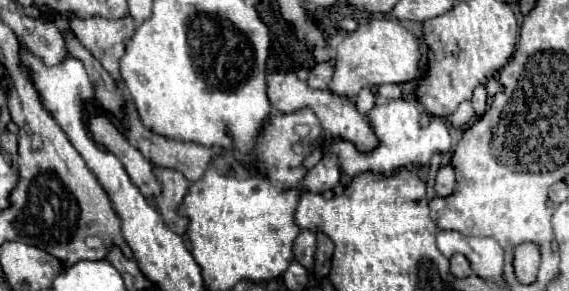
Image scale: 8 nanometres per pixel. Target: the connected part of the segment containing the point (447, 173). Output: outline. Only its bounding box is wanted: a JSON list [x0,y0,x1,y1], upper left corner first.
[435,164,455,196]

